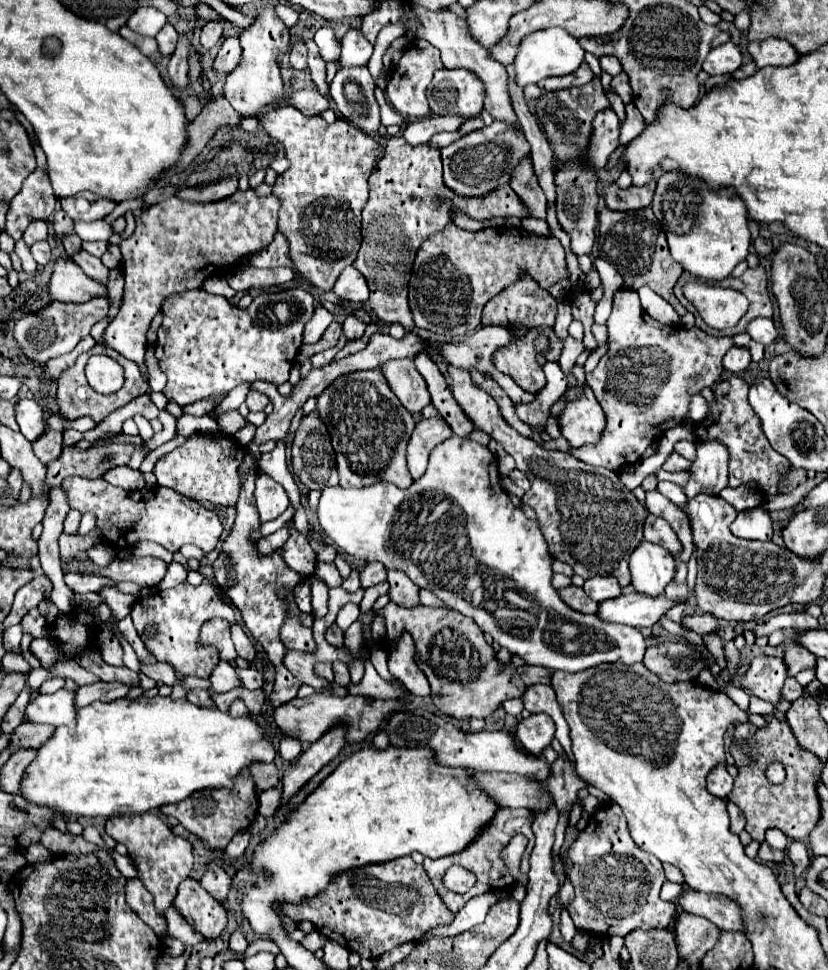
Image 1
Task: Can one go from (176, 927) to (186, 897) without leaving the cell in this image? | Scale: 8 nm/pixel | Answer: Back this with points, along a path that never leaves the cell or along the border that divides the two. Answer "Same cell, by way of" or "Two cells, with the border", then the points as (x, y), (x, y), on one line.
Two cells, with the border (172, 906), (205, 939)

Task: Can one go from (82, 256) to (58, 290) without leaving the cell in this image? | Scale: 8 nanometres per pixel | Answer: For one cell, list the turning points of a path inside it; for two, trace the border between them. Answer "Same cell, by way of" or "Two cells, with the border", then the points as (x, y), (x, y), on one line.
Two cells, with the border (72, 259), (74, 264), (79, 265), (91, 279), (106, 286)

